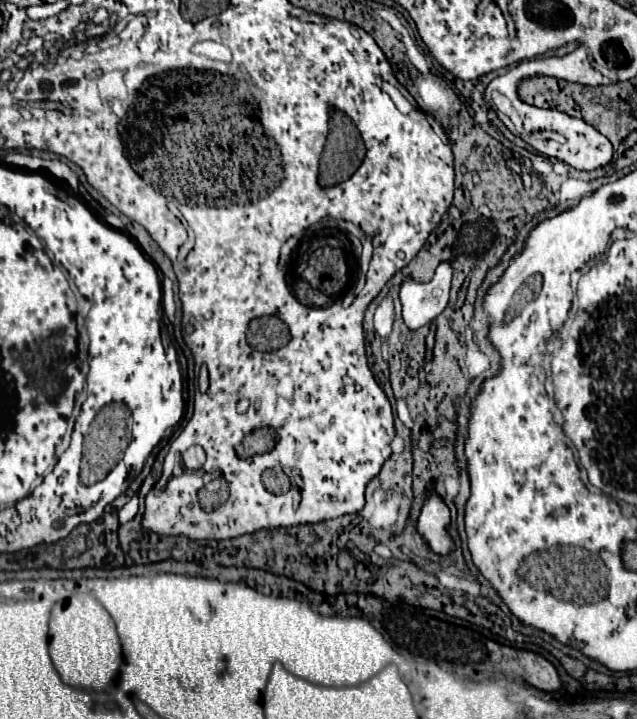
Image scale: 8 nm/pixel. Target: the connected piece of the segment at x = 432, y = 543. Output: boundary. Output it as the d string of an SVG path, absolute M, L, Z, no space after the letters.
M430 490L426 492L426 500L422 506L422 512L418 516L418 532L424 536L426 544L436 554L446 554L454 548L450 536L448 536L448 524L450 524L450 510L444 504L440 496L434 496Z

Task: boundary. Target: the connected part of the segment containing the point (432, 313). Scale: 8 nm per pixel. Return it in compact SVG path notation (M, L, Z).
M444 260L436 268L434 278L426 284L406 280L400 288L402 316L410 330L418 330L430 324L448 304L452 280L452 264Z

